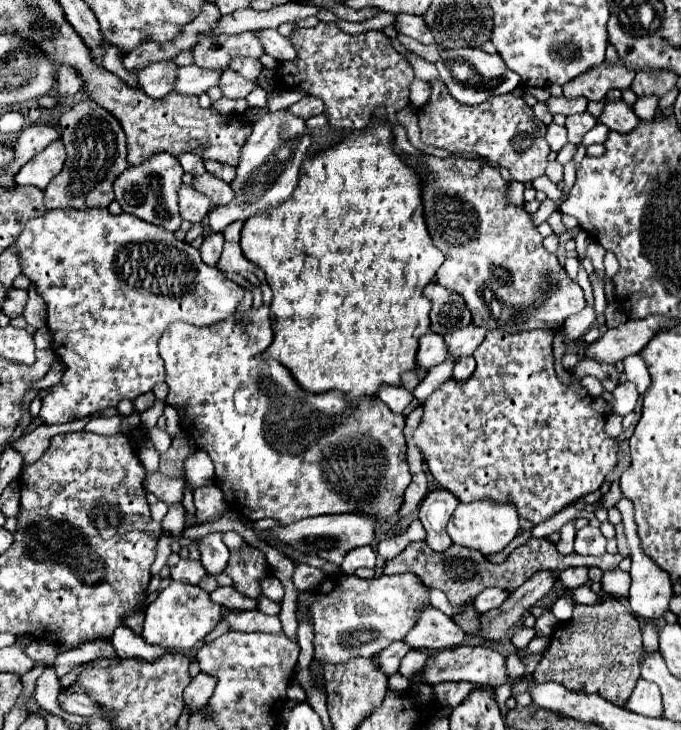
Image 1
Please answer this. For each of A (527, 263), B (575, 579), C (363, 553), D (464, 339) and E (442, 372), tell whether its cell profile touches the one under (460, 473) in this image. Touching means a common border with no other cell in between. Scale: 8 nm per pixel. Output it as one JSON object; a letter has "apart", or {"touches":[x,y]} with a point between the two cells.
{"A":{"touches":[521,330]},"B":"apart","C":"apart","D":{"touches":[480,343]},"E":{"touches":[436,388]}}

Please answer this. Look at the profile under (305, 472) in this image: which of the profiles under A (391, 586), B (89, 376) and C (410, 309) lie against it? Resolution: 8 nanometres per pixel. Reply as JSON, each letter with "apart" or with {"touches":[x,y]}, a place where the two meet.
{"A":"apart","B":{"touches":[184,322]},"C":{"touches":[292,375]}}

